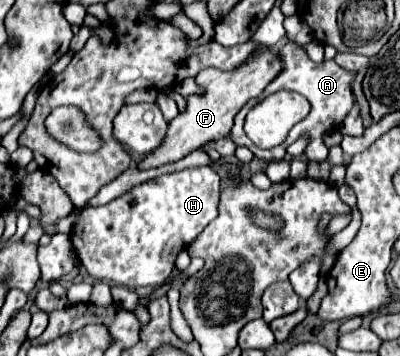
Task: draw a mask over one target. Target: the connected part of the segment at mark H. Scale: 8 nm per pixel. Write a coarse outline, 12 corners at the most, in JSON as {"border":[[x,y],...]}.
{"border":[[207,167],[145,181],[71,231],[91,277],[161,285],[217,217]]}

